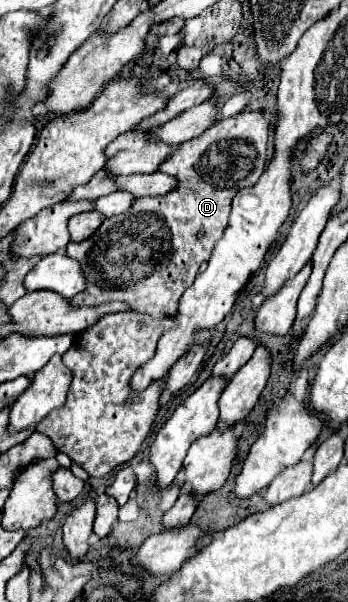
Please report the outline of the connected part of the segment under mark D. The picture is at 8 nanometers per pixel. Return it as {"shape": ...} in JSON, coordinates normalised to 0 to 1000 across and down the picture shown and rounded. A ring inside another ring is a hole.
{"shape":[[[695,186],[655,199],[632,199],[603,209],[586,223],[557,233],[517,239],[466,272],[460,286],[506,296],[511,309],[454,329],[397,329],[379,346],[351,352],[345,359],[322,359],[287,372],[287,379],[241,402],[201,402],[190,409],[190,422],[218,429],[241,445],[247,482],[218,488],[201,505],[207,508],[270,508],[305,502],[362,502],[374,515],[414,518],[437,528],[494,528],[511,518],[517,492],[534,478],[546,478],[552,465],[569,455],[580,435],[592,435],[638,395],[655,359],[667,346],[667,329],[678,316],[730,309],[759,286],[764,276],[764,236],[770,236],[770,196],[753,186]]]}

